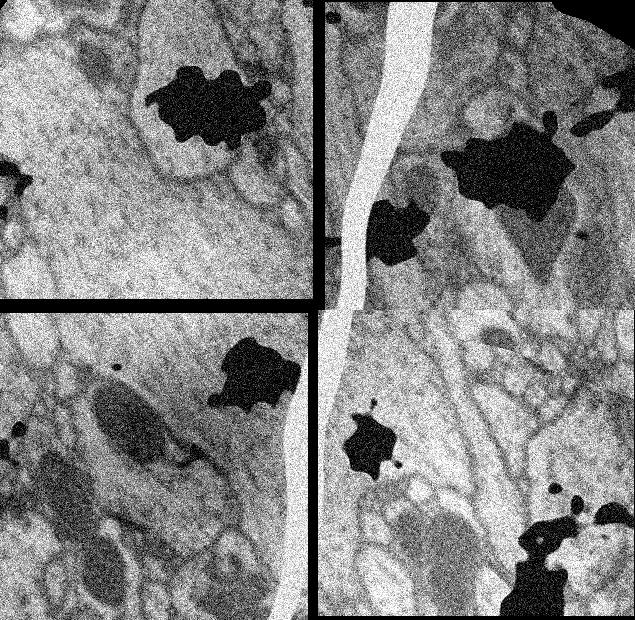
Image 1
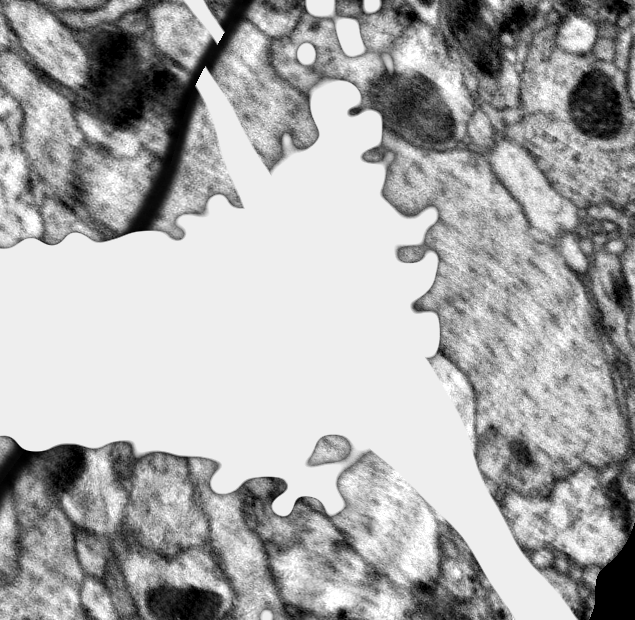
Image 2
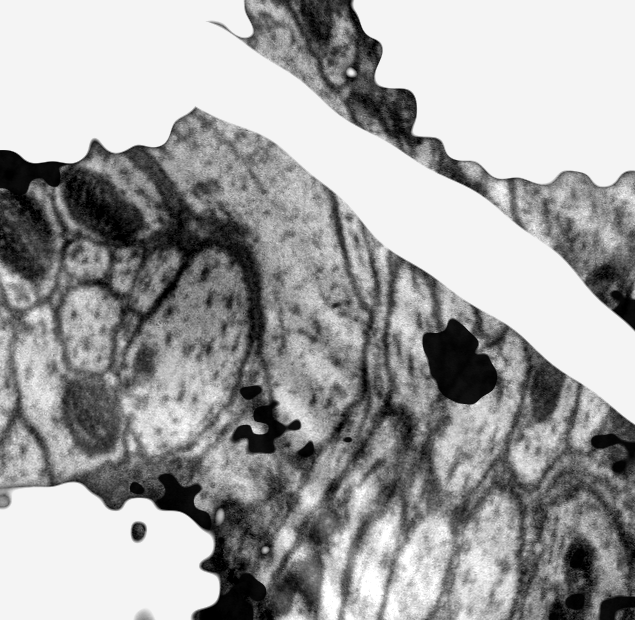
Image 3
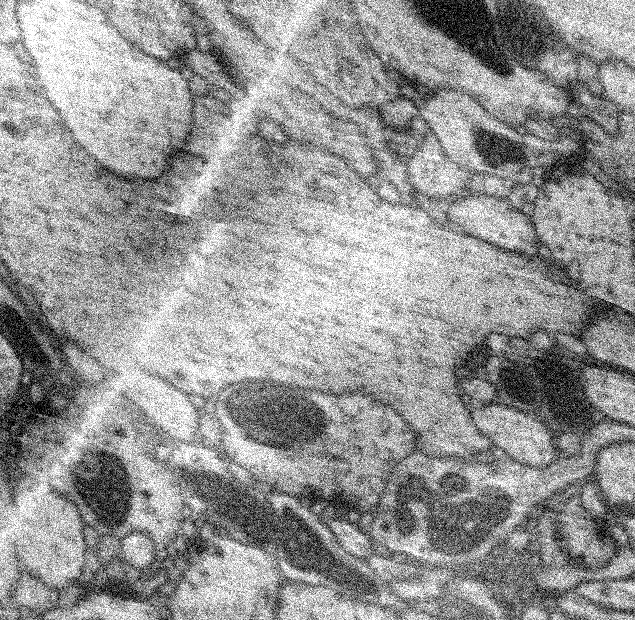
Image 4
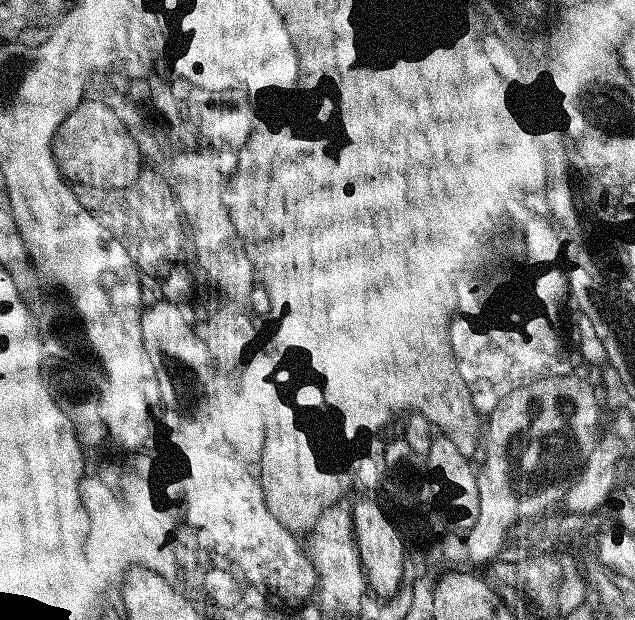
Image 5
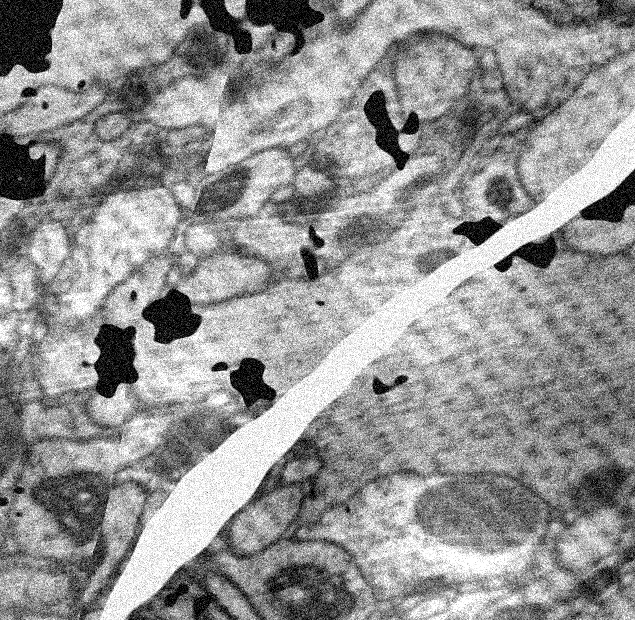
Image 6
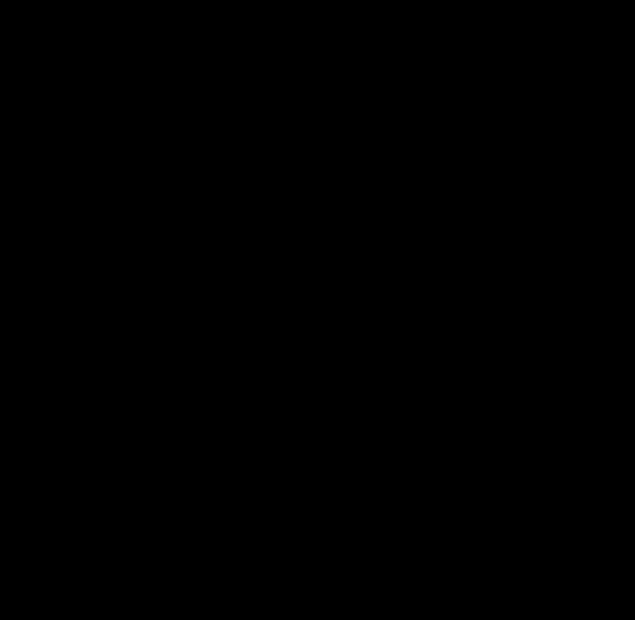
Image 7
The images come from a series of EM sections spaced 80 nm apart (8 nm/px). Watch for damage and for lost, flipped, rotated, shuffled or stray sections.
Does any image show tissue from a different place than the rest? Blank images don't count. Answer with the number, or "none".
3

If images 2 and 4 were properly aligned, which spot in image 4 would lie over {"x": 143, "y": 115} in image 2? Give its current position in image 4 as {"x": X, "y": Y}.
{"x": 534, "y": 361}

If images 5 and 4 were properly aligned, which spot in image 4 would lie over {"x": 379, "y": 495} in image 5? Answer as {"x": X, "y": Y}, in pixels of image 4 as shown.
{"x": 538, "y": 363}

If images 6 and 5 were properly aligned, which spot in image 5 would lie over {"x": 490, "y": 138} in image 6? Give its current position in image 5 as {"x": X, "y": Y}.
{"x": 171, "y": 101}

